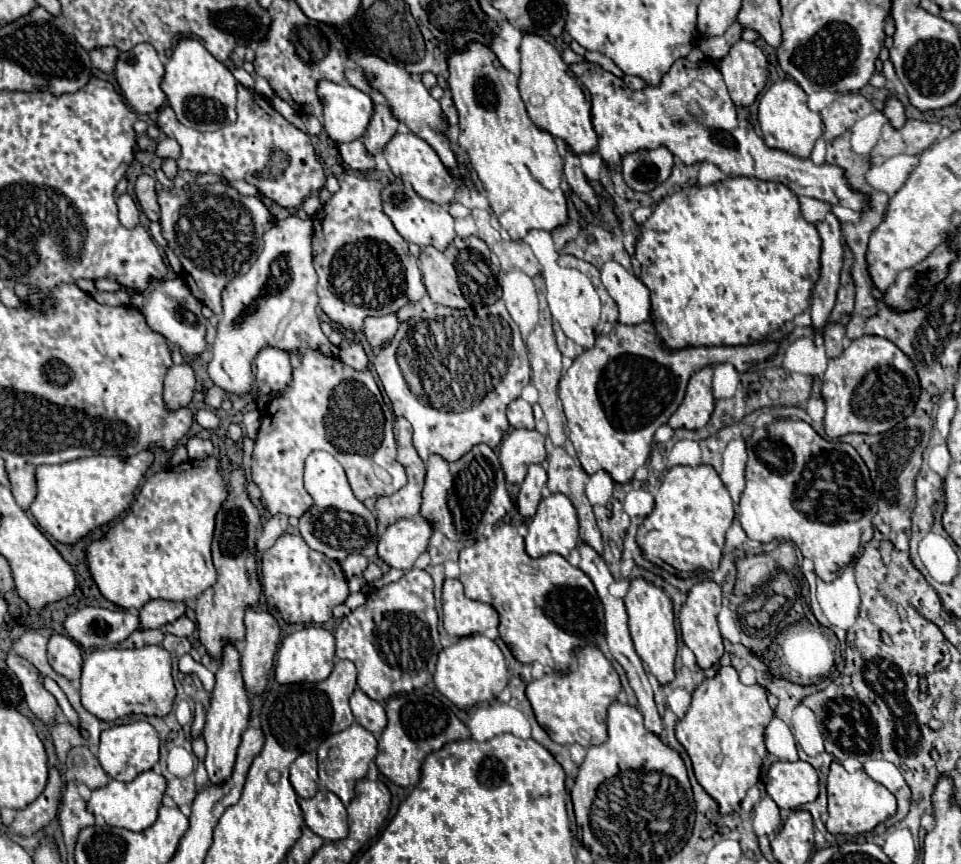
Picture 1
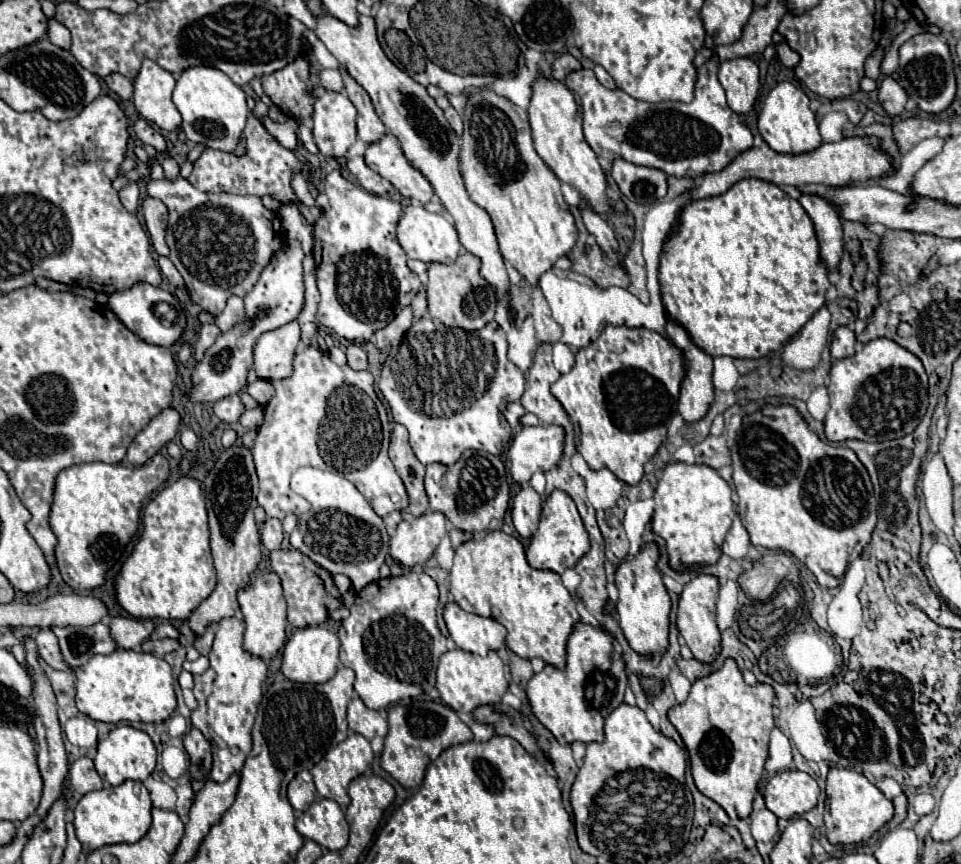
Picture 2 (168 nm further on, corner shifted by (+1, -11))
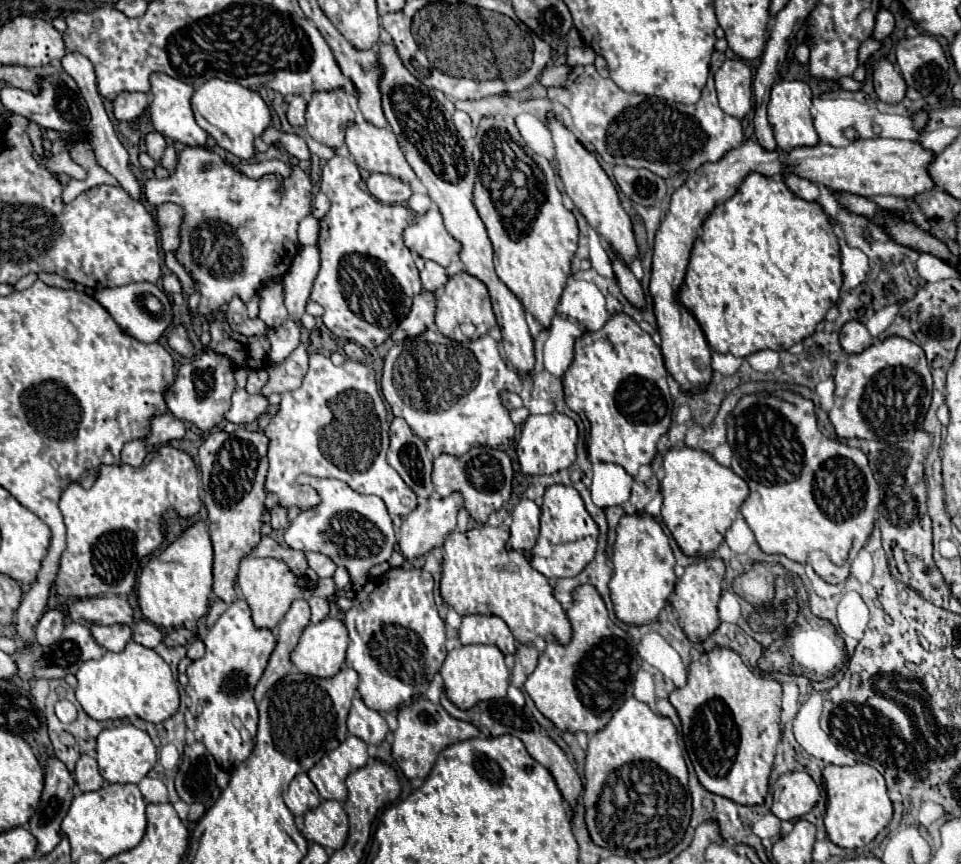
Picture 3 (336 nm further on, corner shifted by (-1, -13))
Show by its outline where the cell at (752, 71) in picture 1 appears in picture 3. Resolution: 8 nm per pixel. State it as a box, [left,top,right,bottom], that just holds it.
[715,60,753,118]

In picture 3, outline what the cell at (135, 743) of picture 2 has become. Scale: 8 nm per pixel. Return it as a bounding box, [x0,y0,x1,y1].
[97,724,157,784]

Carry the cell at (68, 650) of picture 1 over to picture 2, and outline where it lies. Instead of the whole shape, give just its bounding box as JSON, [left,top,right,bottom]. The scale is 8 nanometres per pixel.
[35,628,67,670]

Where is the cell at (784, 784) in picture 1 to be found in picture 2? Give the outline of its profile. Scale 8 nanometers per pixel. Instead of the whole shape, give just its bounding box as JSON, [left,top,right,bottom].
[763,770,819,819]

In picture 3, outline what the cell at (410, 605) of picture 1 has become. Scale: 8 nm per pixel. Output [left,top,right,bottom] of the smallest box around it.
[345,568,447,712]

